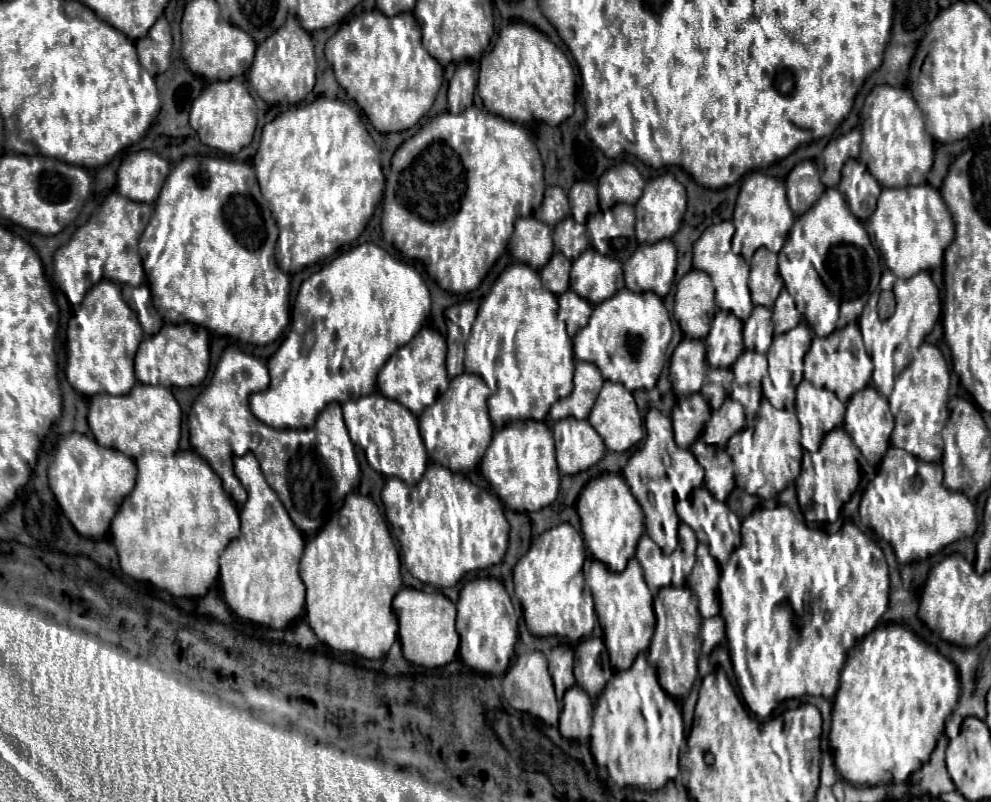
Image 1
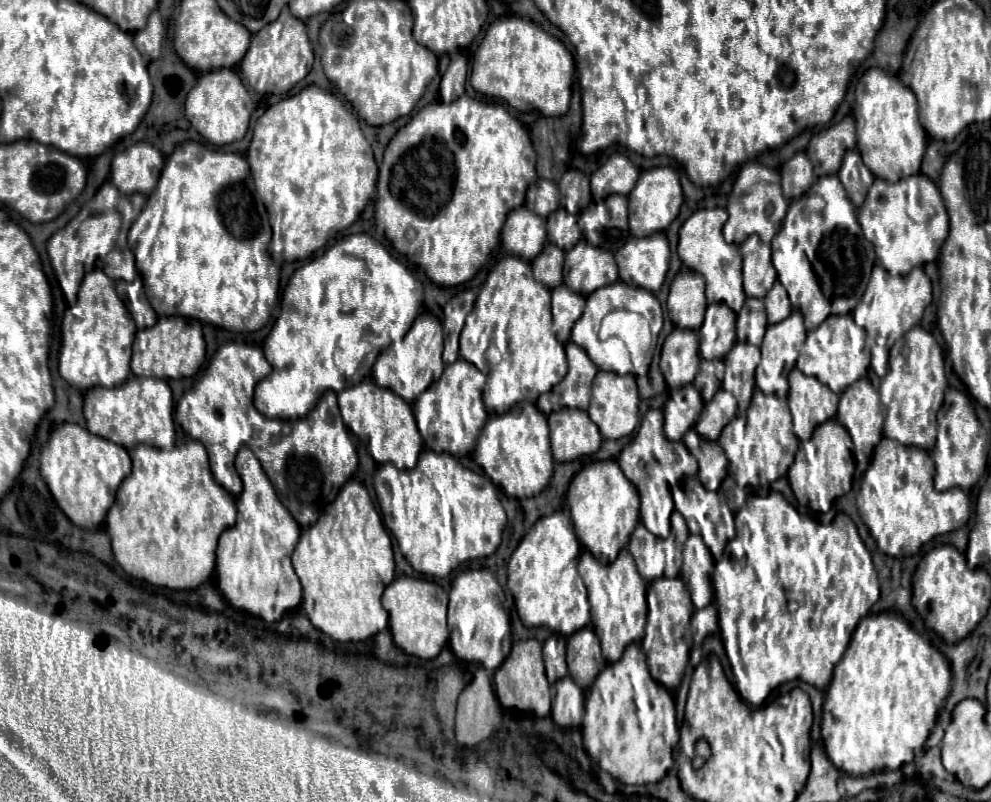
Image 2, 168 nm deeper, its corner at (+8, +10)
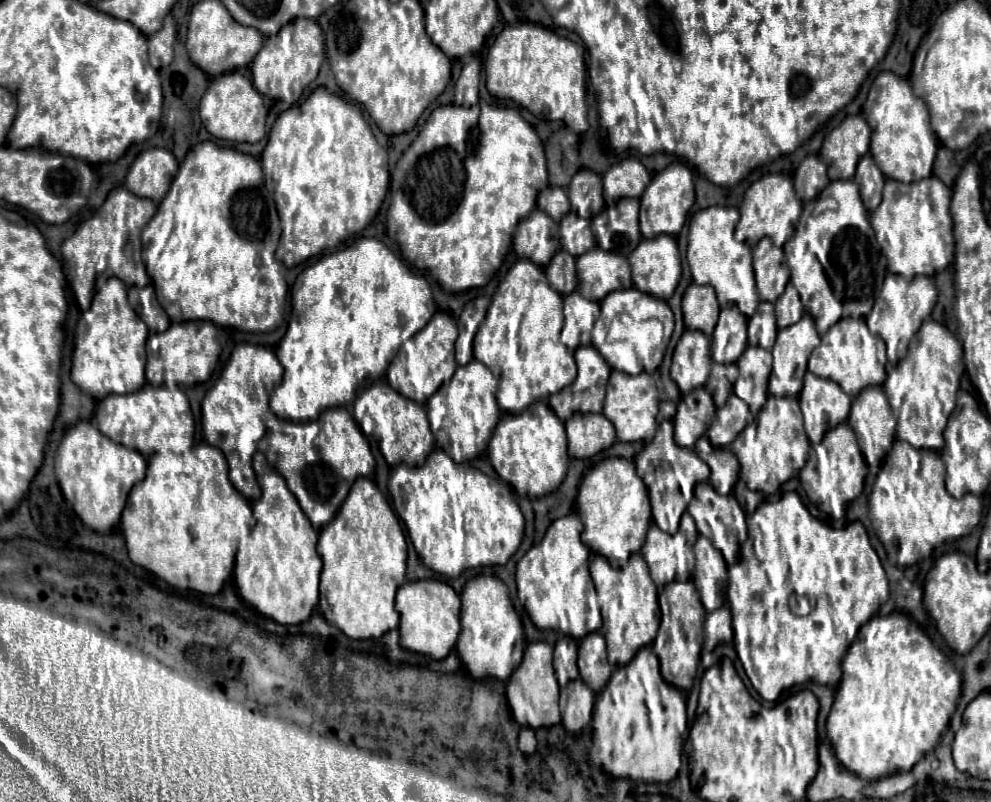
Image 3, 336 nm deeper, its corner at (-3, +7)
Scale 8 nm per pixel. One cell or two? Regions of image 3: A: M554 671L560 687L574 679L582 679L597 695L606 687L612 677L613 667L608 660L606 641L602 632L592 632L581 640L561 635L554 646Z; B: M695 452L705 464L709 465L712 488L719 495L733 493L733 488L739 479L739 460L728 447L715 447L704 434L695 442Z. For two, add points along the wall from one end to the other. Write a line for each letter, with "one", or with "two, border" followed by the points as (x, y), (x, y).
A: two, border (579, 640), (577, 642), (577, 668), (580, 677)
B: one

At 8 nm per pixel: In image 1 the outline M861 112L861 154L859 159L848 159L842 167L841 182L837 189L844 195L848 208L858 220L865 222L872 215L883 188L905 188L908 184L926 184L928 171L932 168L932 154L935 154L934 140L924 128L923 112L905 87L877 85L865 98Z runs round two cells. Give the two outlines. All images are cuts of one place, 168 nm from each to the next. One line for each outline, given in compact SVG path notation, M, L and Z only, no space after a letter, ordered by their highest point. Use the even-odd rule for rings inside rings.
M877 85L865 98L861 112L859 130L861 130L861 154L863 162L874 178L883 188L905 188L908 184L926 184L928 171L932 168L932 154L935 154L934 140L924 128L923 112L905 87Z
M848 159L842 167L841 182L837 189L844 195L850 212L865 222L874 212L883 186L880 186L863 162Z

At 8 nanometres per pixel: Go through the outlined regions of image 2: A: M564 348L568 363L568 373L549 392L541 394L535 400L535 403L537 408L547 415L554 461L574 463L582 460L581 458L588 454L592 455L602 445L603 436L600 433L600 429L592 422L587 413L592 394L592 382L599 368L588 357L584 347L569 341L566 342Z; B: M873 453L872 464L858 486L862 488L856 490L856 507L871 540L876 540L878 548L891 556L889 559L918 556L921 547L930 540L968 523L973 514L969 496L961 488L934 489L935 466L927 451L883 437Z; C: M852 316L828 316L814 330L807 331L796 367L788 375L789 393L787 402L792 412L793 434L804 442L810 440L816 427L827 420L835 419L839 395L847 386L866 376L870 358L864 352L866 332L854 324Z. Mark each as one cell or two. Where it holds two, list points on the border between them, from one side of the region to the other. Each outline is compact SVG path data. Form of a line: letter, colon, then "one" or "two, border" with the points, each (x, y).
A: two, border (586, 411), (579, 408), (560, 408), (547, 415)
B: one
C: two, border (795, 368), (819, 379), (838, 395)

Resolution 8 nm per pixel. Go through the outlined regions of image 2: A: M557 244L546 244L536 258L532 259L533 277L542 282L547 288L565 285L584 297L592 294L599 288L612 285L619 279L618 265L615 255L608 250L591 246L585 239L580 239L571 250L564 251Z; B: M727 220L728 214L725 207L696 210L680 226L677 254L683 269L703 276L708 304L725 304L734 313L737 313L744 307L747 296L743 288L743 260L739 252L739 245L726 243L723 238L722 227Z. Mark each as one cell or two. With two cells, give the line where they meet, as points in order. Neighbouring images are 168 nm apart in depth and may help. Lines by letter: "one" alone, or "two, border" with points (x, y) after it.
A: two, border (565, 251), (562, 262), (563, 284)
B: one

